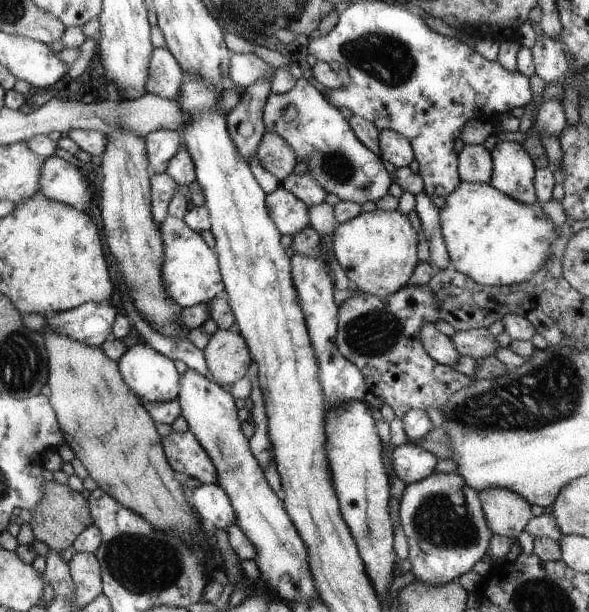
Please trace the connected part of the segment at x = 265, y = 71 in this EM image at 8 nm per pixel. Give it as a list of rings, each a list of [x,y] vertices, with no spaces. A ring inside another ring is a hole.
[[[234,53],[229,66],[229,77],[243,88],[257,80],[275,76],[275,68],[253,54]]]

